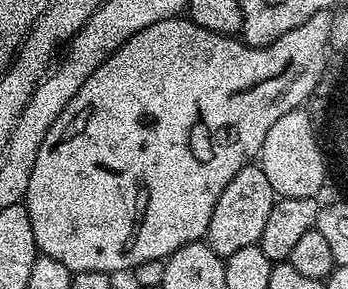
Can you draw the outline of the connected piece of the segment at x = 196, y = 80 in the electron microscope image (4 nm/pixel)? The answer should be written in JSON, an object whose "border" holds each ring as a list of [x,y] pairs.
{"border":[[[175,17],[164,21],[156,21],[156,25],[148,25],[148,29],[140,29],[140,33],[136,33],[128,42],[120,45],[120,49],[116,49],[116,53],[112,53],[104,61],[104,65],[100,65],[100,69],[96,69],[96,73],[92,73],[92,77],[88,77],[88,81],[84,81],[84,85],[80,85],[80,93],[76,93],[76,97],[72,97],[72,101],[68,101],[64,113],[60,113],[60,117],[56,117],[56,125],[52,125],[52,129],[48,129],[48,137],[44,137],[44,141],[40,145],[40,153],[36,153],[36,165],[32,165],[32,178],[28,181],[24,206],[31,217],[32,233],[35,234],[37,250],[48,257],[58,258],[73,273],[86,270],[117,273],[116,271],[126,270],[126,272],[129,272],[142,262],[152,261],[153,259],[165,260],[176,249],[180,249],[189,243],[199,242],[205,236],[208,221],[212,221],[212,209],[216,209],[216,201],[220,197],[220,193],[224,193],[228,181],[232,181],[232,177],[236,177],[236,173],[240,173],[240,169],[251,166],[257,160],[260,149],[264,145],[264,137],[268,137],[268,129],[272,129],[272,125],[276,125],[276,121],[280,121],[280,117],[284,117],[284,113],[299,110],[305,104],[302,102],[306,98],[309,100],[319,90],[318,82],[321,81],[322,74],[327,73],[328,63],[286,63],[286,55],[294,55],[294,47],[310,47],[310,39],[318,39],[318,37],[312,37],[312,31],[292,29],[289,35],[280,37],[275,43],[269,43],[266,47],[249,47],[241,38],[217,35],[208,29],[200,29],[200,25],[196,25],[188,17]]]}

